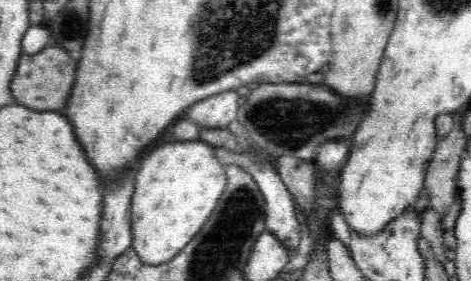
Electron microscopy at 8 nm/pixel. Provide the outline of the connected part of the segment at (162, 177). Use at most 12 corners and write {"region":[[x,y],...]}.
{"region":[[202,140],[139,165],[132,249],[174,256],[210,221],[226,167]]}

